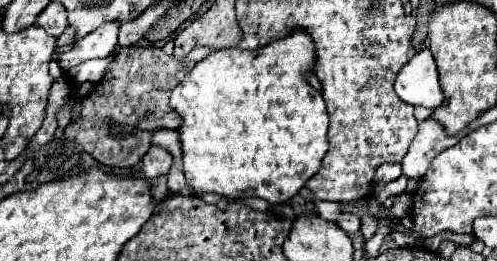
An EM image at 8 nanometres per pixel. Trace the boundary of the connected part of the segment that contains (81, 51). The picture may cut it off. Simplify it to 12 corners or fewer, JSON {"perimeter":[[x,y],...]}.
{"perimeter":[[106,22],[58,56],[64,72],[106,58],[118,44],[120,22]]}

